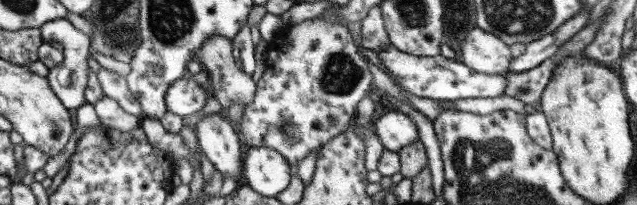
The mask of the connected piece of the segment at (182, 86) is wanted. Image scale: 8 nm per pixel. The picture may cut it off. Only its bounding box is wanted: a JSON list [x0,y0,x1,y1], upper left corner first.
[165,75,208,118]

